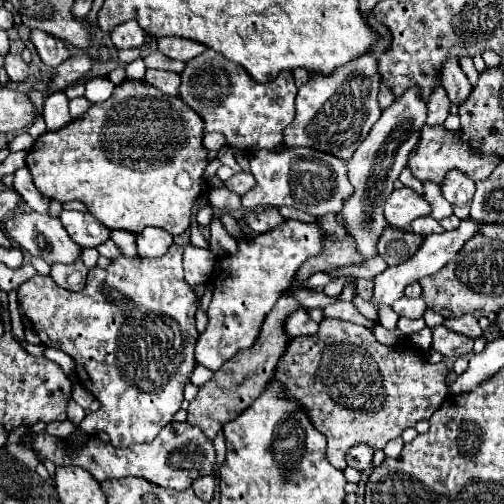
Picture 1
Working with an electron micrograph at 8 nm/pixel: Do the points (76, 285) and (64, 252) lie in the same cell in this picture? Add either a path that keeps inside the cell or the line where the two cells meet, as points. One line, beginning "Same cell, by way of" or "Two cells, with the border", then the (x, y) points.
Two cells, with the border (51, 265), (54, 265), (57, 262), (68, 264), (77, 261), (77, 258), (80, 257)

